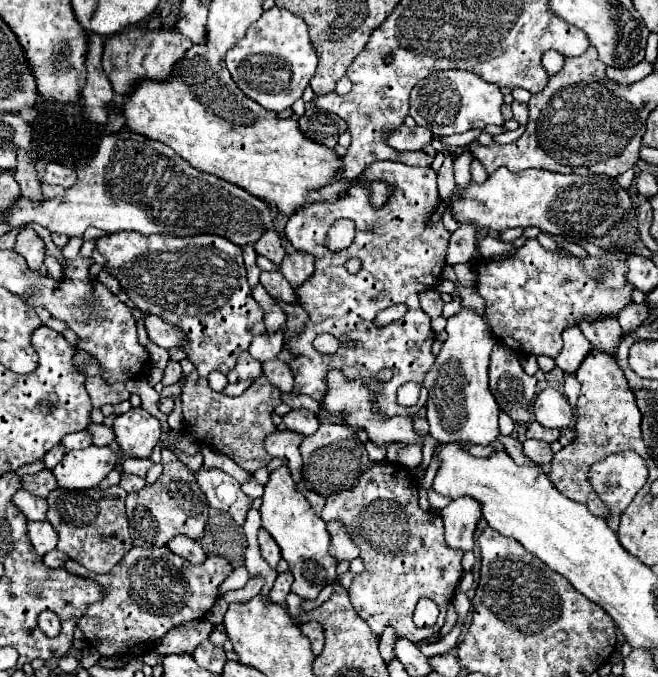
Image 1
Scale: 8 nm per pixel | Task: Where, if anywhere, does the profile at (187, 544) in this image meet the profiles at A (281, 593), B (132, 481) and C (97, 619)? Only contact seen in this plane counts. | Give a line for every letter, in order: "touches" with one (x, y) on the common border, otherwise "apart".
A: apart
B: apart
C: touches (183, 557)

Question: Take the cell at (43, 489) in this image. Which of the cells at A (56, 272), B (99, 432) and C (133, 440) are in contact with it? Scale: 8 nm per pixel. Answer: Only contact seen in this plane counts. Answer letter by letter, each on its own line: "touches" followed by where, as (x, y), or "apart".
A: apart
B: apart
C: apart

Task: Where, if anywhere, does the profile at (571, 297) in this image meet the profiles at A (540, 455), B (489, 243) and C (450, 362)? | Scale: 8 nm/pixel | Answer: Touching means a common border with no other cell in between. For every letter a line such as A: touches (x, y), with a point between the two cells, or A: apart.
A: apart
B: touches (501, 258)
C: touches (490, 328)

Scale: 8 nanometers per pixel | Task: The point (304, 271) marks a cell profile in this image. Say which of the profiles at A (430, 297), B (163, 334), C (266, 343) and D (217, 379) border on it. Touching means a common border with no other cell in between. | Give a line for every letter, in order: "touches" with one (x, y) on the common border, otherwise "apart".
A: apart
B: apart
C: apart
D: apart

